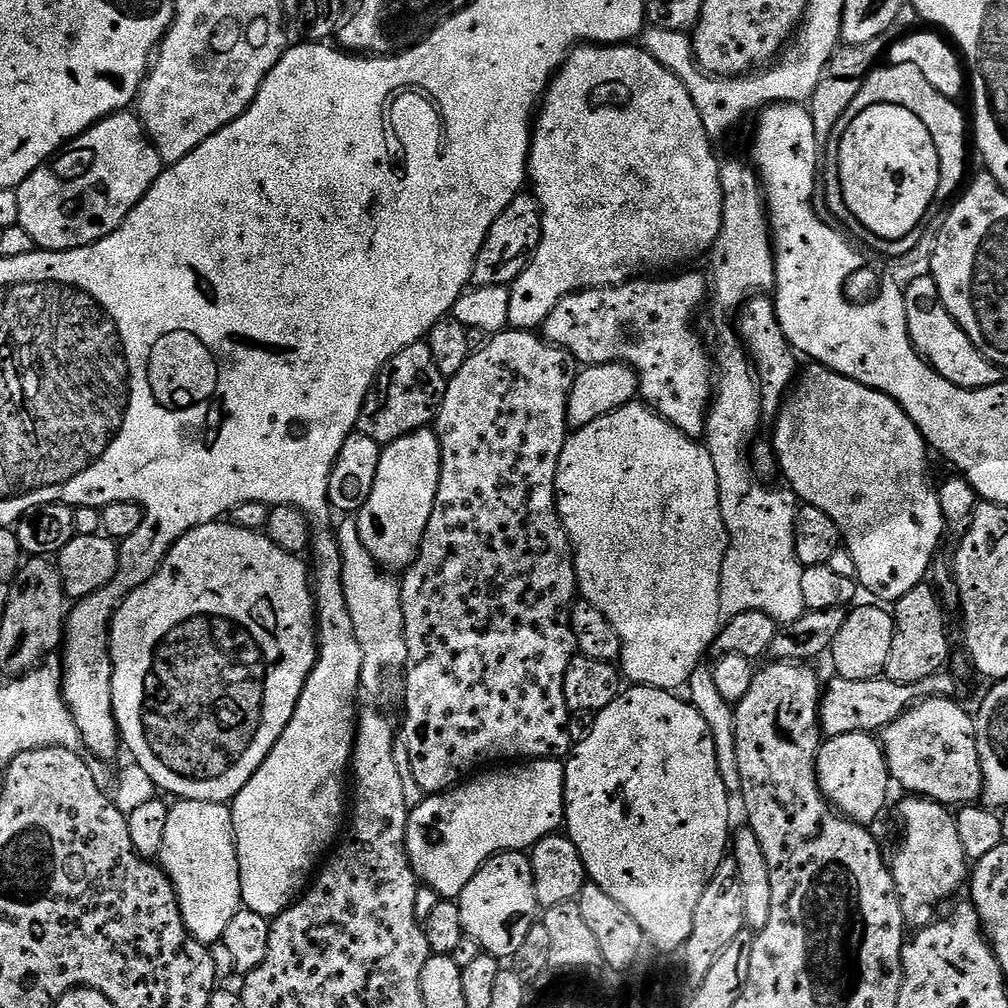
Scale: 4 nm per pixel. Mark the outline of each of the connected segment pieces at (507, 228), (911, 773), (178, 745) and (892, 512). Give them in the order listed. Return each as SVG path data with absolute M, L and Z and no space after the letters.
M532 194L516 196L514 202L510 202L510 206L506 206L506 210L502 210L502 214L498 214L494 226L490 226L490 234L486 234L486 242L482 246L482 250L478 250L478 258L474 262L472 271L472 284L477 288L512 285L534 258L541 238L540 203Z
M929 696L923 700L916 701L911 708L907 708L905 712L890 722L890 726L886 726L882 730L882 747L884 749L884 756L888 759L888 774L893 781L896 780L905 789L908 794L915 794L918 796L927 796L930 800L936 800L939 804L945 806L972 806L977 803L984 795L984 778L982 776L982 762L978 756L978 742L976 741L976 721L971 711L967 712L962 705L959 704L959 699L949 698L946 696Z
M217 522L215 524L203 524L194 530L190 530L177 544L173 544L172 548L166 554L166 558L160 563L160 569L154 574L154 578L150 578L150 582L146 582L142 587L133 590L124 601L120 603L115 614L112 616L112 627L108 634L108 652L112 655L112 709L114 710L114 718L116 725L120 731L120 739L126 752L129 752L131 763L137 764L150 774L151 781L156 784L157 789L161 793L169 792L172 798L181 800L197 800L198 802L214 802L215 804L228 804L236 799L237 794L242 790L242 786L246 786L246 782L250 782L250 778L262 766L262 762L270 754L270 750L274 750L274 746L278 742L278 738L282 738L282 730L286 730L286 726L290 722L290 718L294 714L294 706L298 706L298 698L302 694L302 690L306 686L306 678L310 678L310 674L316 665L316 653L318 645L316 643L316 601L312 594L312 582L310 579L310 568L307 563L304 564L299 555L282 550L278 546L274 546L274 542L264 532L255 532L254 530L246 530L240 528L231 522Z
M815 362L807 365L809 368L799 373L798 379L795 381L794 390L789 391L784 397L784 403L781 404L776 420L776 437L770 440L775 451L778 461L779 471L784 471L787 487L795 492L797 497L804 504L814 506L818 510L822 510L822 514L830 514L830 518L834 518L834 522L838 526L842 537L843 547L847 548L850 558L854 558L854 566L856 567L856 580L859 587L864 588L868 592L873 592L877 596L875 599L880 602L895 602L902 599L906 594L910 594L910 590L914 590L914 586L925 583L928 567L932 564L932 559L936 556L936 551L940 548L940 539L946 536L946 525L944 515L942 514L942 506L940 505L939 491L932 488L932 480L928 477L928 456L930 457L930 449L924 443L922 434L918 430L918 426L914 426L914 422L902 410L902 406L898 406L898 402L894 402L886 394L882 394L873 388L862 386L858 382L848 380L844 376L840 376L837 372L831 372L829 368L825 368L823 364Z

